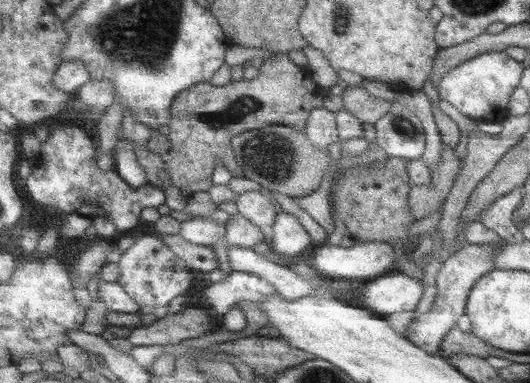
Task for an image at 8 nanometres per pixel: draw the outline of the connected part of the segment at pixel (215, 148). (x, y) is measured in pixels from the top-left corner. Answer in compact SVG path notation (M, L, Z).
M279 54L273 60L266 60L259 68L258 75L253 79L243 78L239 81L230 81L224 86L211 85L209 82L192 85L174 99L170 109L171 121L157 130L170 141L172 145L170 150L164 155L159 155L159 153L149 151L146 145L135 147L137 161L147 171L149 182L153 186L163 188L163 180L159 174L165 172L169 174L171 182L183 194L207 192L213 186L211 177L213 177L213 169L217 163L216 158L220 159L220 162L233 177L243 178L245 176L243 167L237 162L232 145L236 136L253 129L266 128L269 125L287 125L297 129L297 131L306 132L311 112L316 107L323 105L323 96L326 93L327 89L323 89L318 83L315 83L309 70L295 65L287 54Z

